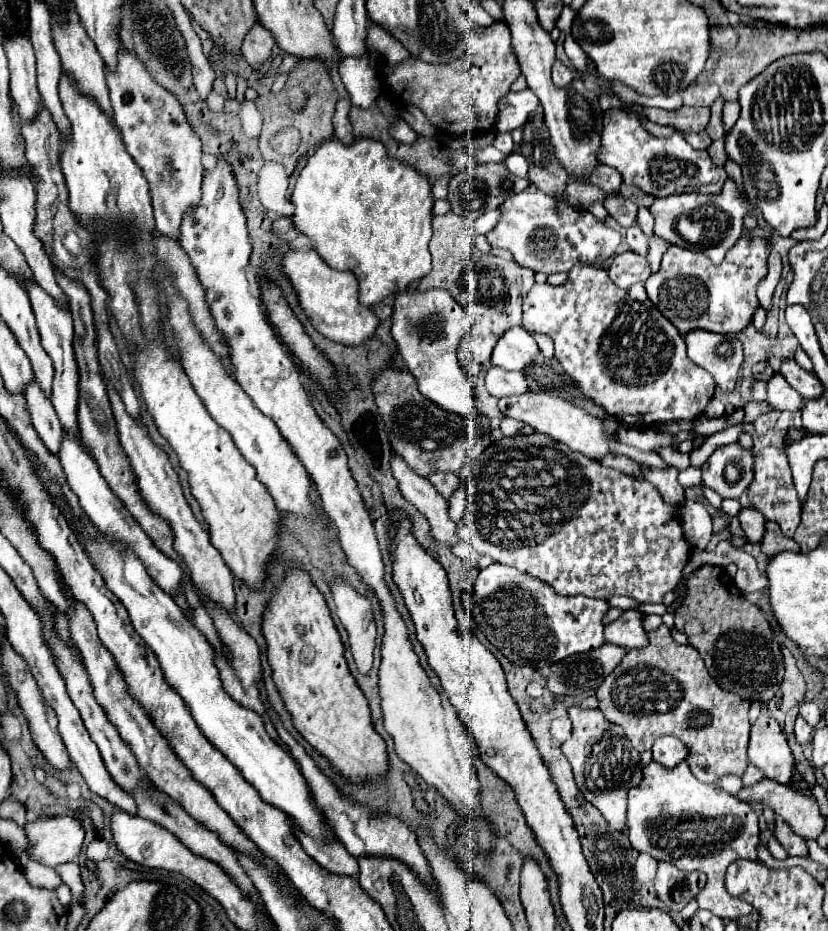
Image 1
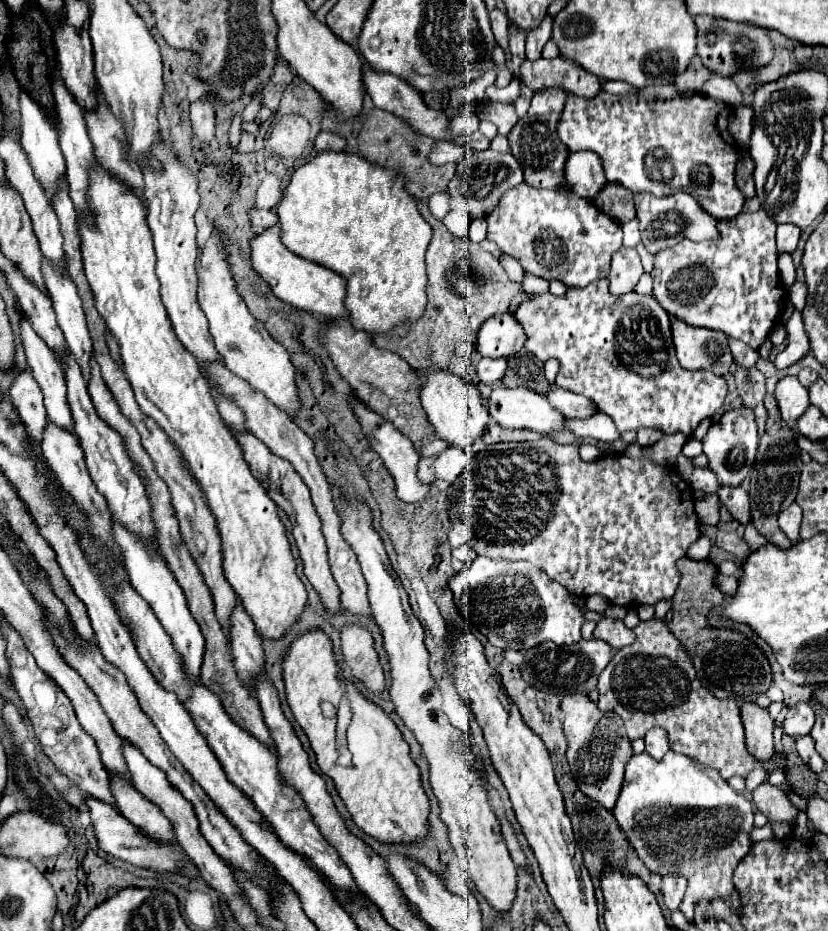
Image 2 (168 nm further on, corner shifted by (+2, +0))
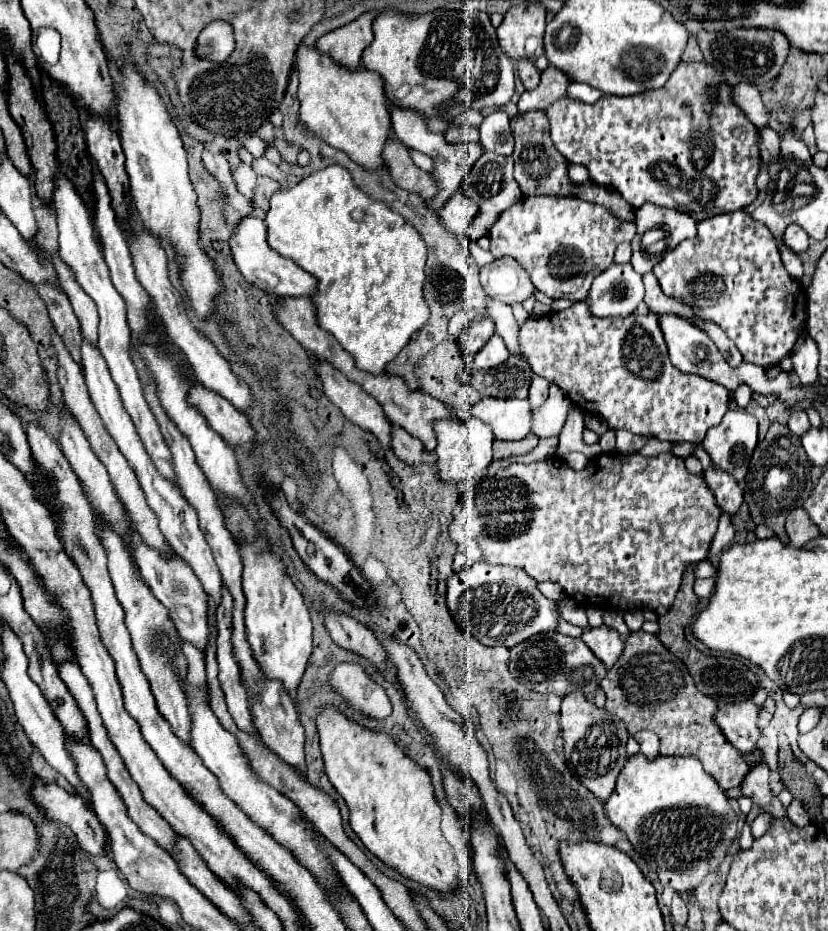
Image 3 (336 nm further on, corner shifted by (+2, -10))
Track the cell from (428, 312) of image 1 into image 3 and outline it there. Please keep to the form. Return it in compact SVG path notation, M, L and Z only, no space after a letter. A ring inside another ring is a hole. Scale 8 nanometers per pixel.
M438 419L434 423L434 433L438 439L438 473L442 481L474 481L476 475L486 469L492 461L492 429L480 419Z

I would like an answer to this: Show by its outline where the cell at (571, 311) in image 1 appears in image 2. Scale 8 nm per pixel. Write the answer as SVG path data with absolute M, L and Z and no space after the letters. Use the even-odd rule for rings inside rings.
M598 279L584 289L572 287L564 297L554 297L550 293L538 297L532 295L532 299L518 307L516 319L524 327L526 349L530 353L534 353L540 361L548 361L552 357L558 359L560 371L556 385L588 397L598 411L606 413L614 421L618 431L634 431L640 425L652 425L662 433L680 431L690 437L704 419L712 417L722 407L728 393L724 377L704 369L688 371L678 363L668 313L654 297L640 293L614 297L608 291L606 279Z

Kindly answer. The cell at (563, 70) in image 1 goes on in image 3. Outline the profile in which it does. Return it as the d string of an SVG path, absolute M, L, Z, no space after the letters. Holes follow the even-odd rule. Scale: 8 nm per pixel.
M526 111L516 115L510 121L510 129L516 141L514 147L514 177L522 189L522 193L528 195L576 195L584 201L602 205L602 207L610 207L614 205L616 199L616 217L622 221L634 221L634 209L628 207L628 203L624 203L622 195L618 191L612 191L608 187L600 187L600 185L574 185L568 179L568 161L564 159L564 155L560 155L556 151L556 147L552 145L550 139L550 121L546 111Z

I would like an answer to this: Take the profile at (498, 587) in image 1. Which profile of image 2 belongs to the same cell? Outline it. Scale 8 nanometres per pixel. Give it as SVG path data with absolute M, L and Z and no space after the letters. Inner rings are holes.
M476 557L466 569L452 575L448 585L460 615L500 649L512 647L522 651L546 639L556 645L572 645L582 639L580 627L584 617L572 603L570 593L528 561L494 561L488 557Z

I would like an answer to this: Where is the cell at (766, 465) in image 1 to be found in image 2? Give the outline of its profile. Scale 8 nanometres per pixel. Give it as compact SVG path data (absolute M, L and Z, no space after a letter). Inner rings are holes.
M792 503L792 507L780 513L780 519L778 519L780 529L786 533L786 537L792 543L800 541L800 521L802 521L802 509L798 507L798 503Z

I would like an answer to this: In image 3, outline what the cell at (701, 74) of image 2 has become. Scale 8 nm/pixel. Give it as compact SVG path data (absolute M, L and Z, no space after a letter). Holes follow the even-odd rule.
M690 35L688 47L686 47L686 51L684 51L682 59L684 59L684 63L690 63L690 61L700 61L700 59L702 59L702 51L700 51L700 47L698 47L698 43L696 43L696 37L694 37L694 35Z

